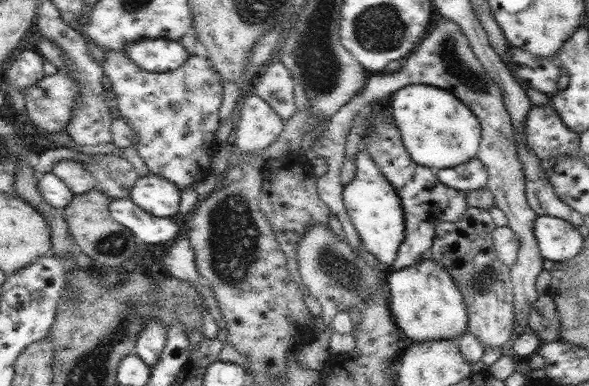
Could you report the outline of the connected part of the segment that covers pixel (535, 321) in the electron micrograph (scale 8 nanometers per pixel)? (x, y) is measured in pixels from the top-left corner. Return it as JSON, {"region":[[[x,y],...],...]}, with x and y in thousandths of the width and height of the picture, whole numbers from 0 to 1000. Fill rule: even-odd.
{"region":[[[932,759],[913,769],[898,801],[895,826],[898,826],[898,850],[919,873],[922,889],[949,881],[952,826]]]}

